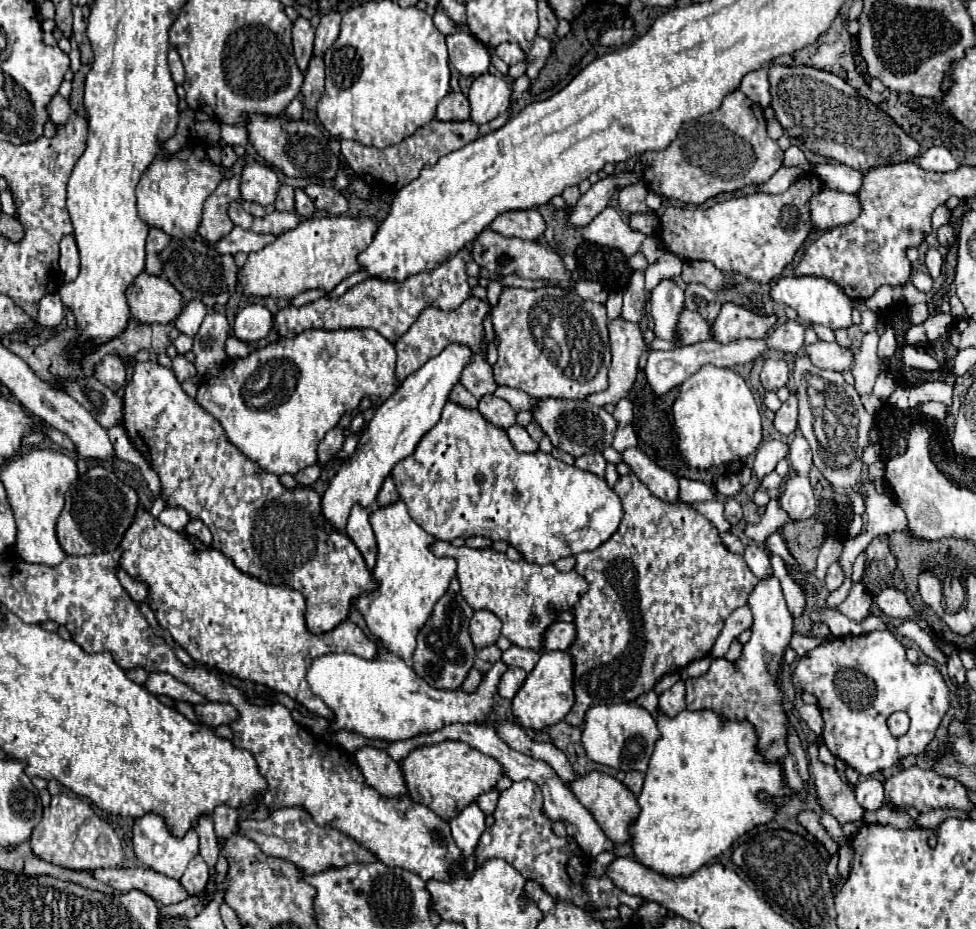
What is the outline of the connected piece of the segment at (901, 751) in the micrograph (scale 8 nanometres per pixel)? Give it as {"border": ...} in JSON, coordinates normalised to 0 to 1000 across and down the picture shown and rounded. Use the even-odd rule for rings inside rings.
{"border":[[[890,679],[876,686],[856,686],[819,707],[813,724],[815,742],[827,744],[837,750],[837,759],[843,770],[843,798],[845,804],[864,821],[874,826],[882,836],[890,836],[899,830],[919,823],[929,813],[944,813],[958,793],[958,787],[972,761],[972,742],[956,716],[935,716],[927,707],[925,694],[911,679]],[[917,765],[927,765],[933,772],[933,783],[927,791],[915,793],[909,780],[909,772]]]}

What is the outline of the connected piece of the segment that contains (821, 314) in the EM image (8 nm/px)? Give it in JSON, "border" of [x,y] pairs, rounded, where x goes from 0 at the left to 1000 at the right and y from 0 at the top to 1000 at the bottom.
{"border":[[[800,298],[800,300],[796,300],[796,305],[790,305],[788,320],[796,326],[802,326],[804,330],[813,330],[819,337],[819,343],[823,343],[827,348],[845,350],[853,356],[872,352],[874,326],[862,313],[862,309],[849,300],[843,300],[843,298]]]}

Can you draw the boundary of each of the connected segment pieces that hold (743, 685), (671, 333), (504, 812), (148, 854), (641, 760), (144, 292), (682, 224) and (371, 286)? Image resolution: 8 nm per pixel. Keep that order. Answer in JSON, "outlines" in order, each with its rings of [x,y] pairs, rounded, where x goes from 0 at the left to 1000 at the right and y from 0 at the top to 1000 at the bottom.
{"outlines":[[[[794,619],[778,623],[765,649],[772,660],[772,675],[769,688],[765,694],[761,694],[759,709],[755,714],[747,714],[745,709],[731,709],[722,727],[702,733],[702,755],[704,763],[708,765],[731,763],[745,774],[767,774],[776,785],[778,808],[784,811],[784,815],[790,819],[802,819],[806,811],[806,772],[800,763],[800,744],[792,733],[792,724],[796,722],[796,714],[802,707],[802,701],[813,684],[813,664],[806,656],[800,628]]],[[[677,302],[667,313],[665,333],[671,348],[671,354],[669,354],[671,363],[698,371],[694,350],[696,350],[696,337],[702,333],[700,324],[702,324],[700,311],[696,311],[690,302]]],[[[532,841],[517,849],[511,858],[505,879],[507,886],[495,895],[487,914],[489,931],[501,925],[517,925],[536,944],[550,948],[571,970],[583,970],[597,981],[634,974],[644,974],[649,981],[653,981],[659,974],[657,966],[634,959],[622,940],[610,944],[601,931],[597,914],[593,914],[587,901],[571,901],[567,897],[567,884],[556,875],[554,849],[546,841]]],[[[151,875],[147,877],[144,882],[138,884],[138,890],[136,890],[136,912],[138,912],[138,920],[142,922],[142,927],[157,935],[157,938],[163,938],[175,946],[185,946],[194,927],[202,920],[204,916],[204,905],[202,905],[202,897],[196,892],[188,903],[181,903],[173,897],[169,884],[159,877],[159,875]]],[[[644,755],[632,759],[610,759],[599,770],[599,783],[595,789],[595,800],[601,815],[610,821],[636,828],[636,830],[661,830],[671,806],[671,798],[675,798],[677,789],[673,785],[673,776],[663,763]]],[[[144,294],[130,311],[134,339],[147,348],[177,348],[188,335],[185,315],[167,298]]],[[[825,188],[798,210],[772,208],[733,219],[724,225],[688,221],[677,234],[675,257],[681,270],[692,272],[702,283],[728,281],[743,294],[759,294],[776,305],[788,305],[813,281],[815,270],[829,253],[831,238],[827,219],[841,203],[843,199],[835,188]]],[[[472,268],[464,279],[452,283],[444,292],[433,292],[427,296],[417,298],[415,302],[392,302],[386,298],[380,298],[362,311],[358,311],[353,318],[337,322],[329,320],[317,328],[310,330],[294,330],[284,337],[282,352],[288,363],[302,363],[313,354],[384,354],[390,358],[397,367],[405,369],[427,343],[427,339],[440,330],[452,330],[452,333],[466,333],[470,330],[481,318],[483,311],[478,307],[478,294],[476,283],[483,279],[478,268]]]]}

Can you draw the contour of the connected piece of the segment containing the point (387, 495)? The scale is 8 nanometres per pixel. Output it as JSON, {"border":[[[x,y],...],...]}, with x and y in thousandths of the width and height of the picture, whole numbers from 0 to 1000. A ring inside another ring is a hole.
{"border":[[[397,513],[392,524],[390,524],[390,529],[388,529],[388,533],[386,533],[386,541],[388,544],[399,544],[399,541],[403,541],[407,537],[409,537],[409,531],[405,526],[405,520],[403,520],[401,513]]]}

